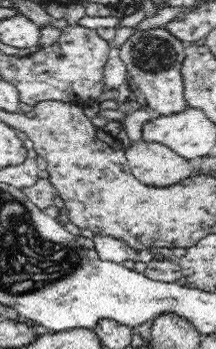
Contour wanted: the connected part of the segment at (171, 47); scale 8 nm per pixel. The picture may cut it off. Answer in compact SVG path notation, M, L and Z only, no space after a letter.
M158 27L133 33L116 51L126 64L129 77L143 91L147 109L155 111L157 115L181 114L189 107L184 97L184 84L180 73L185 56L184 48L183 42Z

